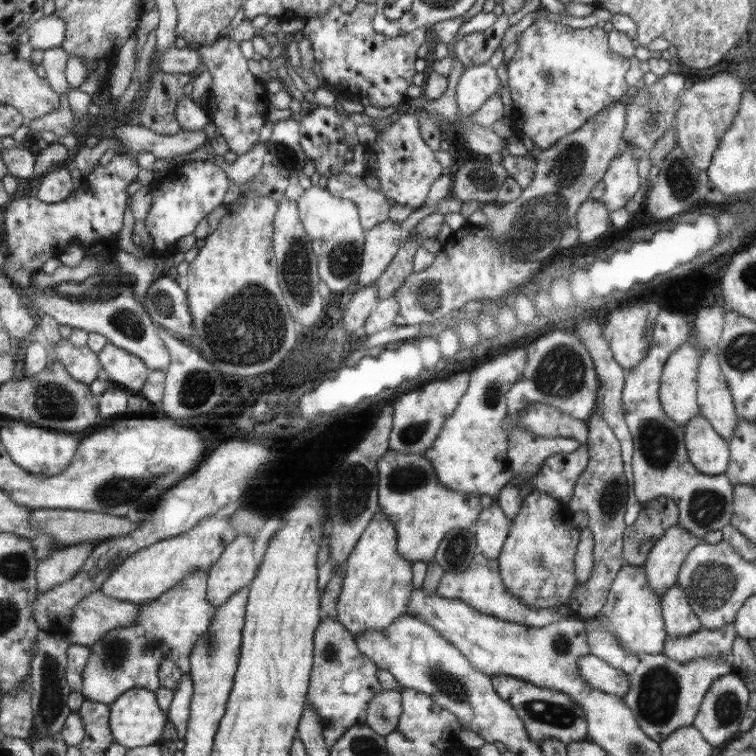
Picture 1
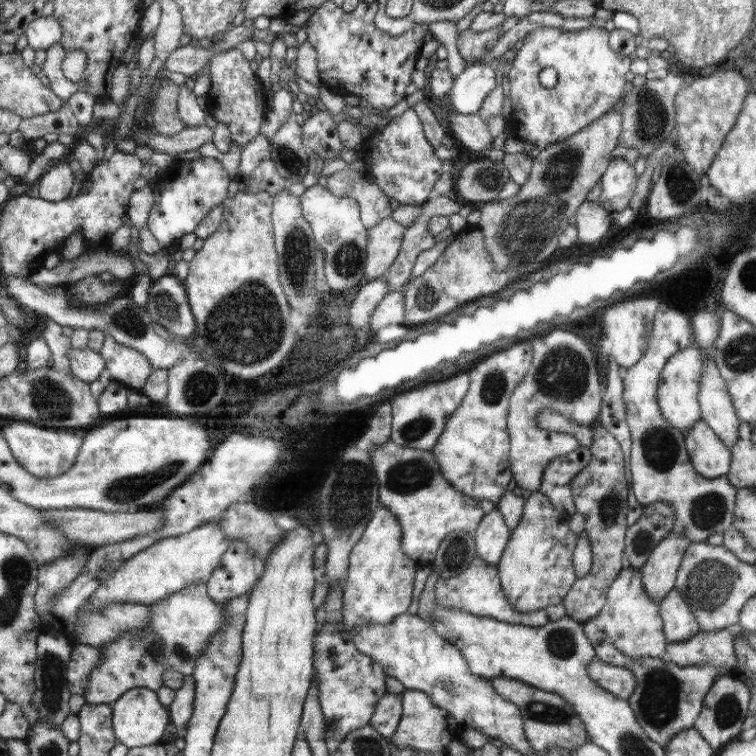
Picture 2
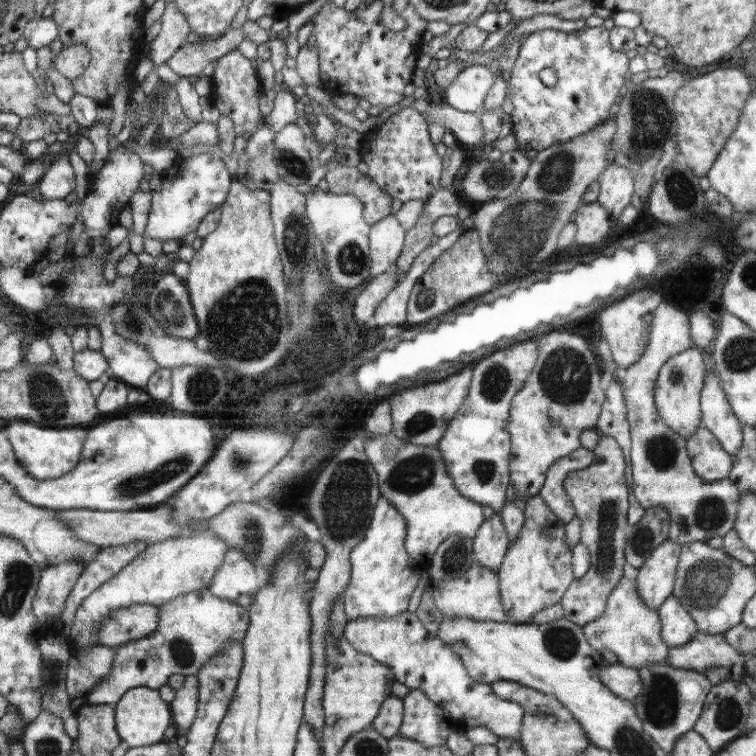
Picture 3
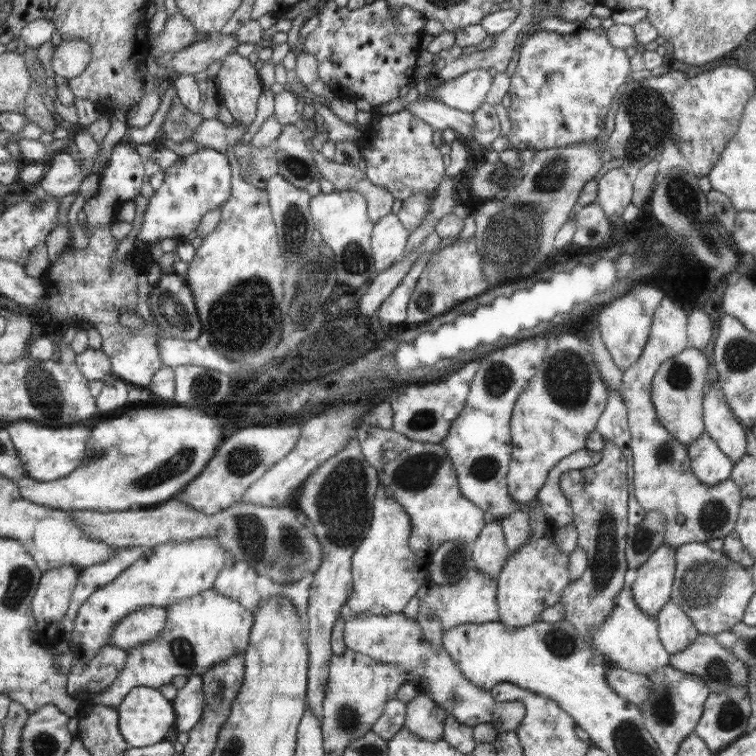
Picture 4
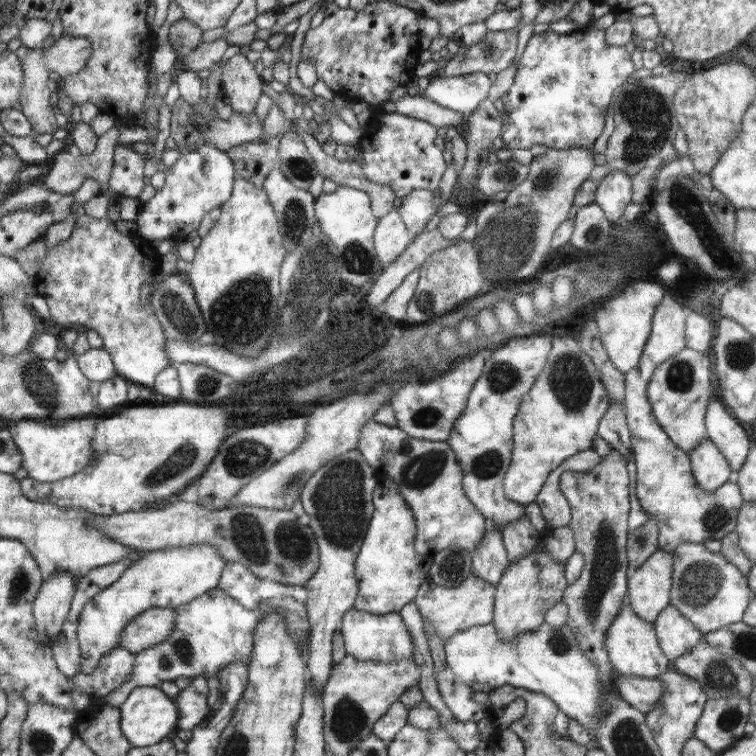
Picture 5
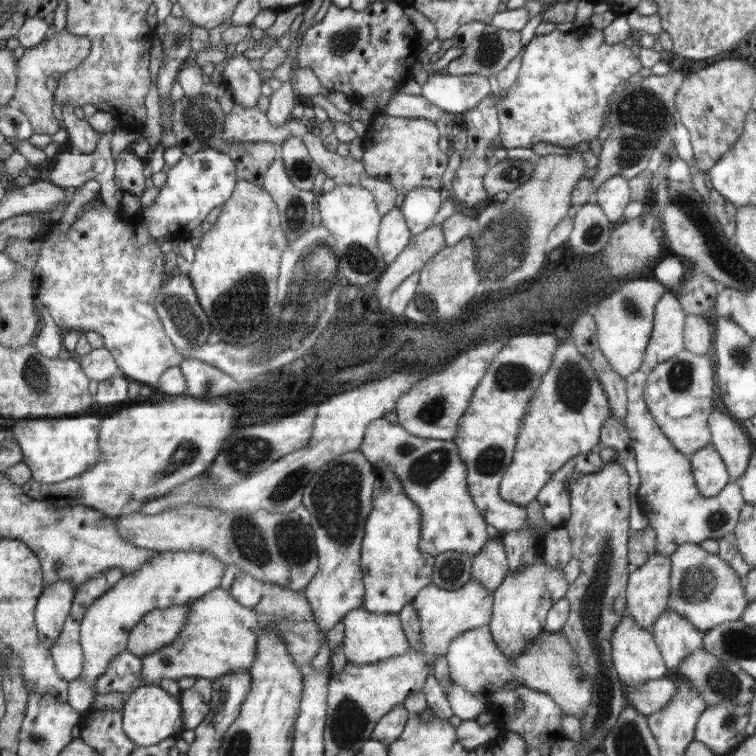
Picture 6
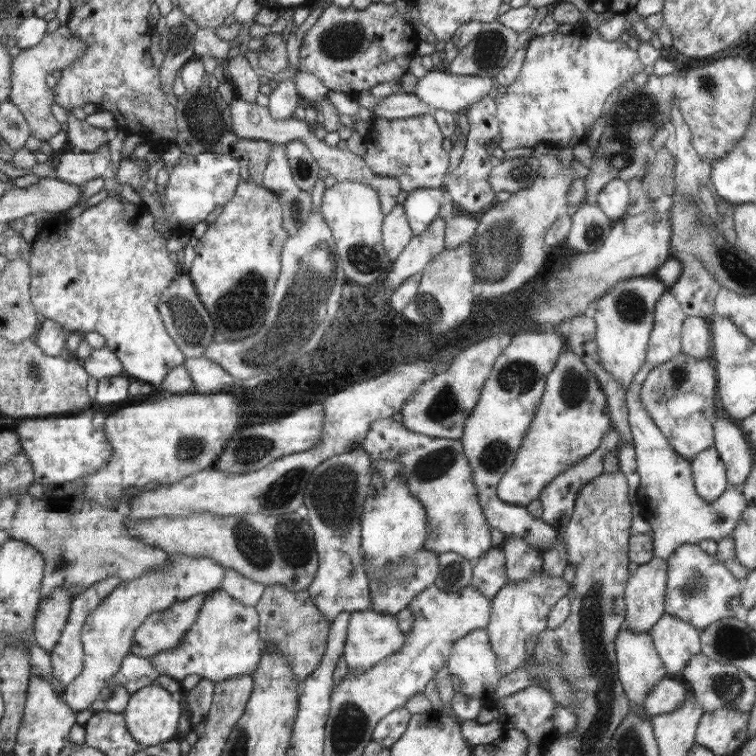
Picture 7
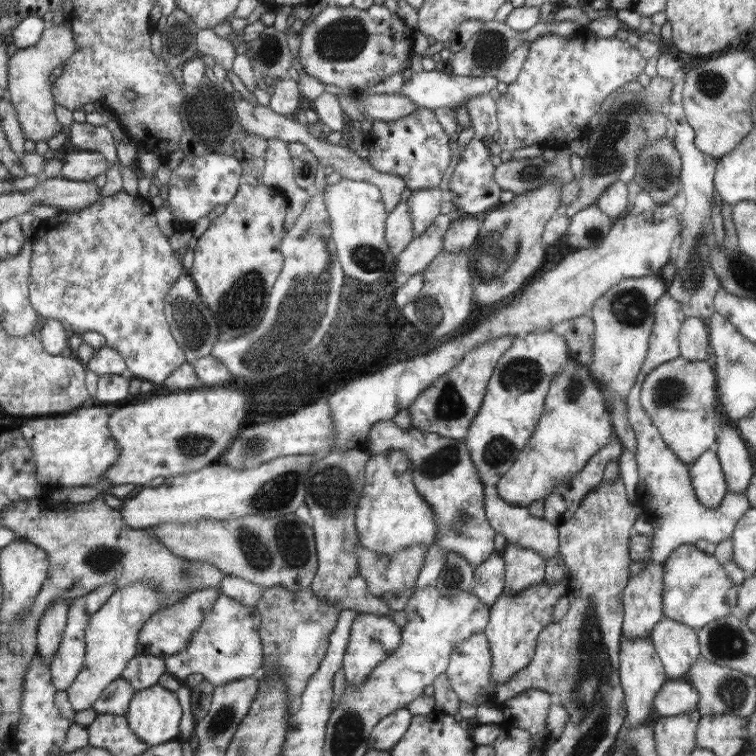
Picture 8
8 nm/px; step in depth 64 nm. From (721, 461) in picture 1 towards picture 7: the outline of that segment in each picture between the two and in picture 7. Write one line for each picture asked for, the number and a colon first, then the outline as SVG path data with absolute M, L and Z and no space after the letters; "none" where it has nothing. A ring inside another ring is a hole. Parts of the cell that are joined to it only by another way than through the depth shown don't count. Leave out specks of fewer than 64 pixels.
2: M703 420L685 432L685 442L695 472L705 478L719 478L729 474L731 450L715 436L715 432L711 432L711 428L707 428Z
3: M699 428L687 438L687 454L693 464L693 472L707 482L729 478L733 468L733 456L729 456L719 440L713 438L707 428Z
4: M703 434L699 440L693 440L687 446L691 460L691 472L707 486L717 486L723 480L731 478L733 462L719 450L719 444Z
5: M709 438L703 440L703 444L697 444L697 448L687 454L691 460L691 474L703 490L715 492L719 486L733 480L735 474L731 472L727 460Z
6: M705 446L699 452L687 456L691 464L691 472L695 476L697 488L705 498L715 498L721 494L727 484L733 482L731 474L727 474L727 468L721 460L721 456L715 452L715 446Z
7: M715 446L691 458L691 472L697 494L707 502L717 500L731 486L727 482L727 472L723 462L719 460L719 454L715 452Z

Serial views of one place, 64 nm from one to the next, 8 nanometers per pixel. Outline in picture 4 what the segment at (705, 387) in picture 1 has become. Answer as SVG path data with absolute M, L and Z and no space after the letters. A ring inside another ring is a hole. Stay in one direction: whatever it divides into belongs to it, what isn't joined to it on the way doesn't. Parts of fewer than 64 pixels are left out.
M709 386L703 396L703 424L705 434L719 444L719 450L737 464L747 452L745 426L733 416L719 386Z

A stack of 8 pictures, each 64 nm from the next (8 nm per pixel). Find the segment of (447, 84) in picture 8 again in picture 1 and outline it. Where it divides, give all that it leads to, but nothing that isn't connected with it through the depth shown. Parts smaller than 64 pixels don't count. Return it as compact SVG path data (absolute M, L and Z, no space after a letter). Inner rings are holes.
M481 64L473 68L465 68L457 86L455 86L455 100L459 106L461 116L475 114L485 100L501 90L499 78L491 64Z

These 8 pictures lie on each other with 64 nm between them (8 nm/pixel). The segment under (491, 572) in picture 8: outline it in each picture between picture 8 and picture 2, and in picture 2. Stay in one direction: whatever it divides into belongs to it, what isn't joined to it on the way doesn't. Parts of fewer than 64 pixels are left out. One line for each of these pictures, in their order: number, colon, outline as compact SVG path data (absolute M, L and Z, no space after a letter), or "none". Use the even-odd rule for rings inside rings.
2: M495 508L493 512L485 514L483 520L479 522L477 530L473 532L475 536L475 556L483 558L489 564L499 564L503 550L511 538L511 528L505 524L505 518L501 512Z
3: M493 514L489 520L485 520L479 526L473 538L473 560L497 572L503 564L507 548L509 548L509 540L503 520L499 514Z
4: M493 520L491 524L487 524L471 544L471 558L475 560L473 568L479 568L481 572L485 572L495 580L505 568L505 562L509 556L511 552L505 546L505 536L499 520Z
5: M495 526L493 532L485 532L483 540L479 542L479 546L475 546L475 550L471 550L471 554L473 554L471 556L473 574L497 586L501 576L505 574L505 568L509 568L511 564L509 554L503 546L499 526Z
6: M503 536L489 540L485 548L473 556L473 578L483 584L483 588L491 590L491 594L503 584L503 580L511 572L501 538Z
7: M491 546L485 556L473 560L473 588L491 600L509 582L505 562L507 560L501 546Z

